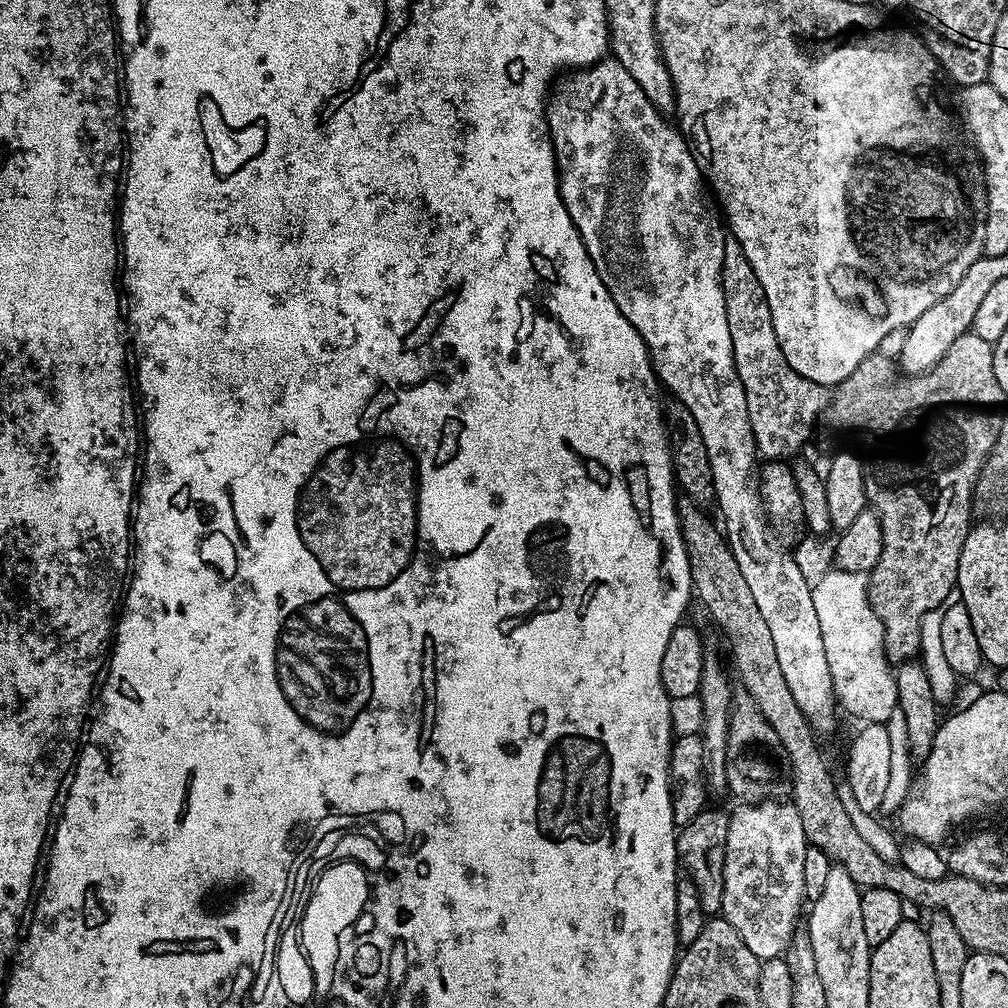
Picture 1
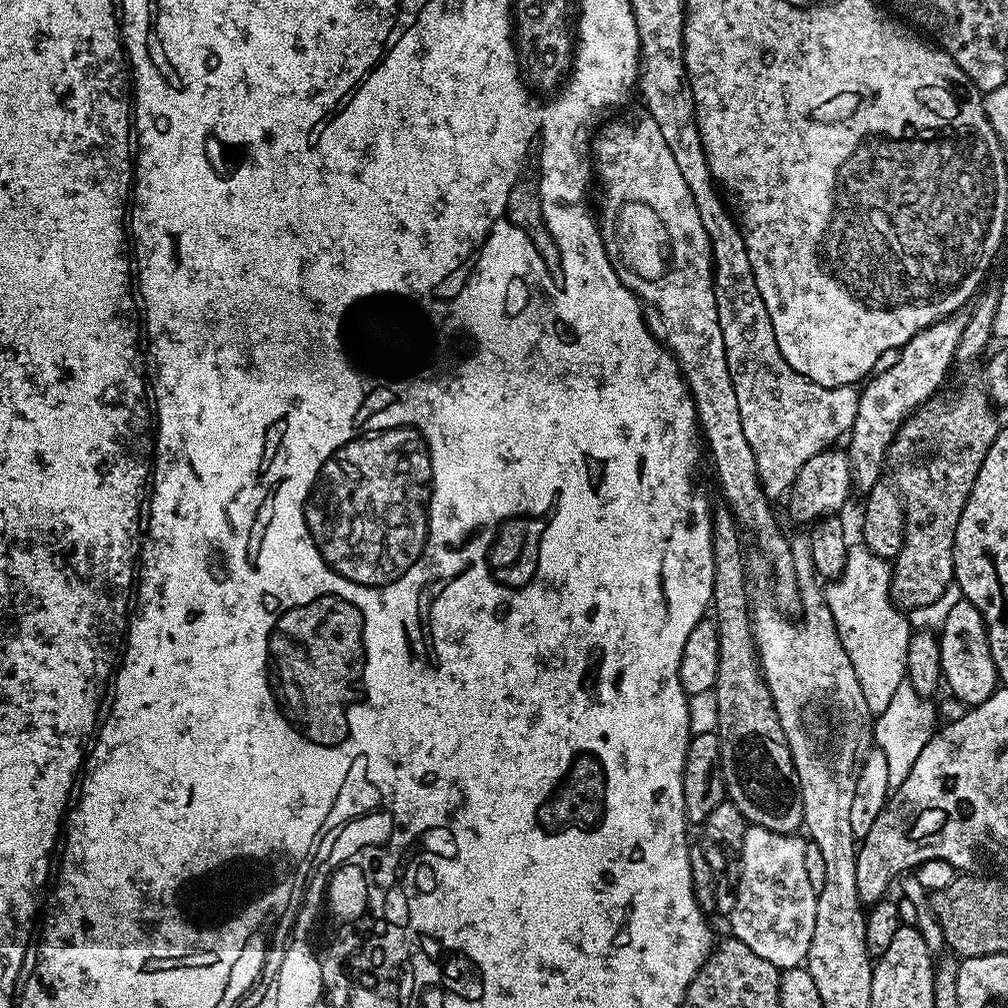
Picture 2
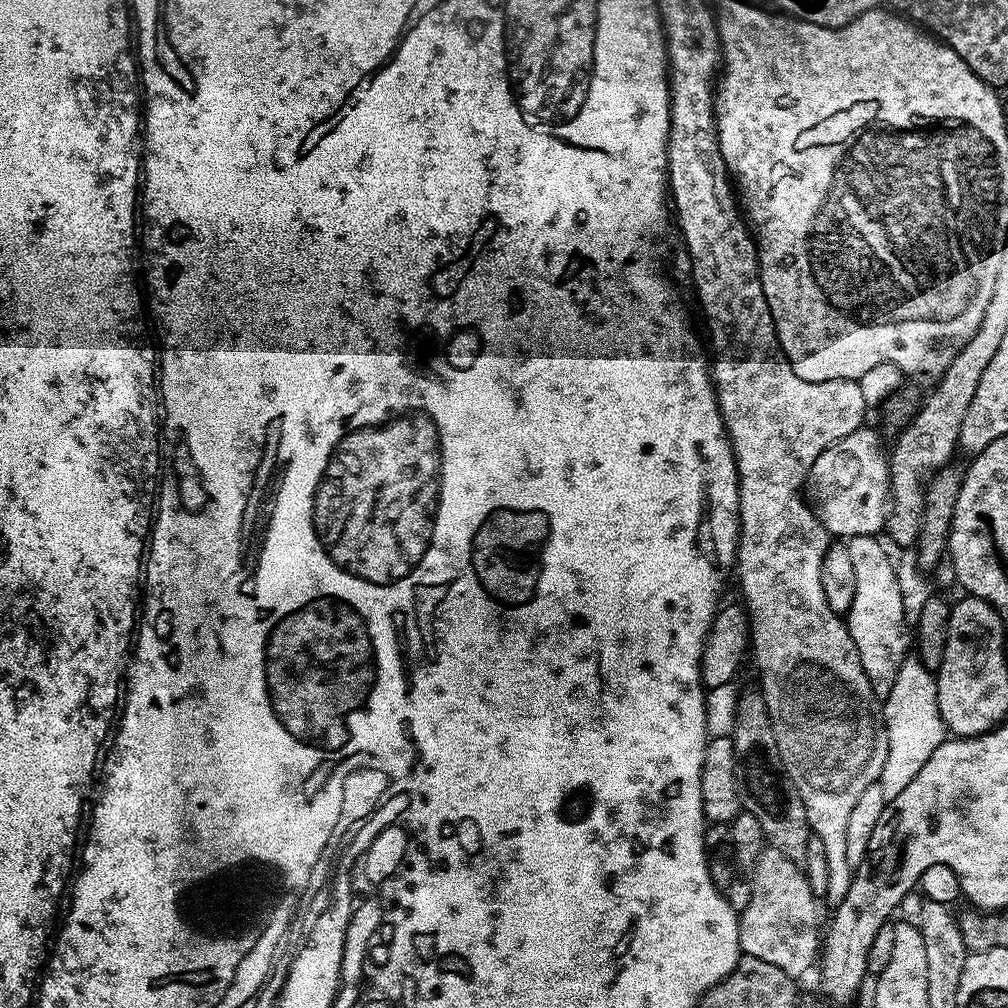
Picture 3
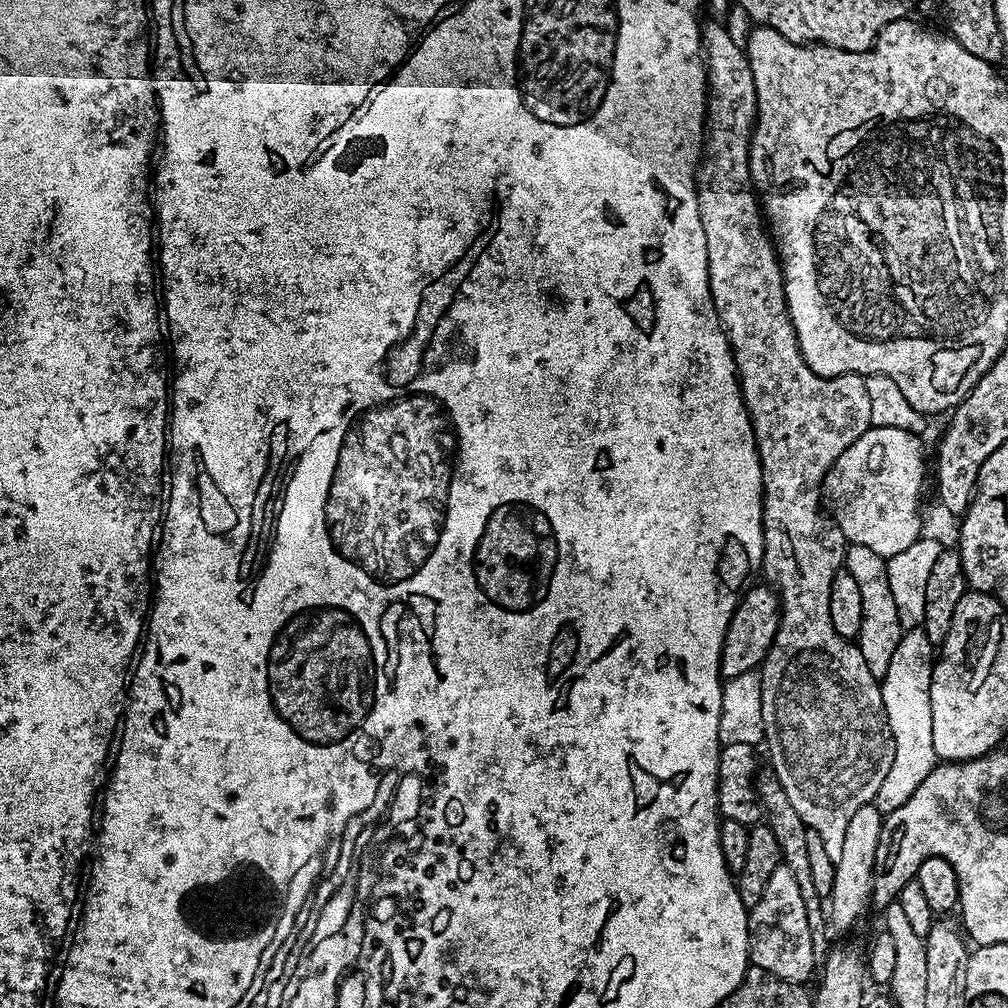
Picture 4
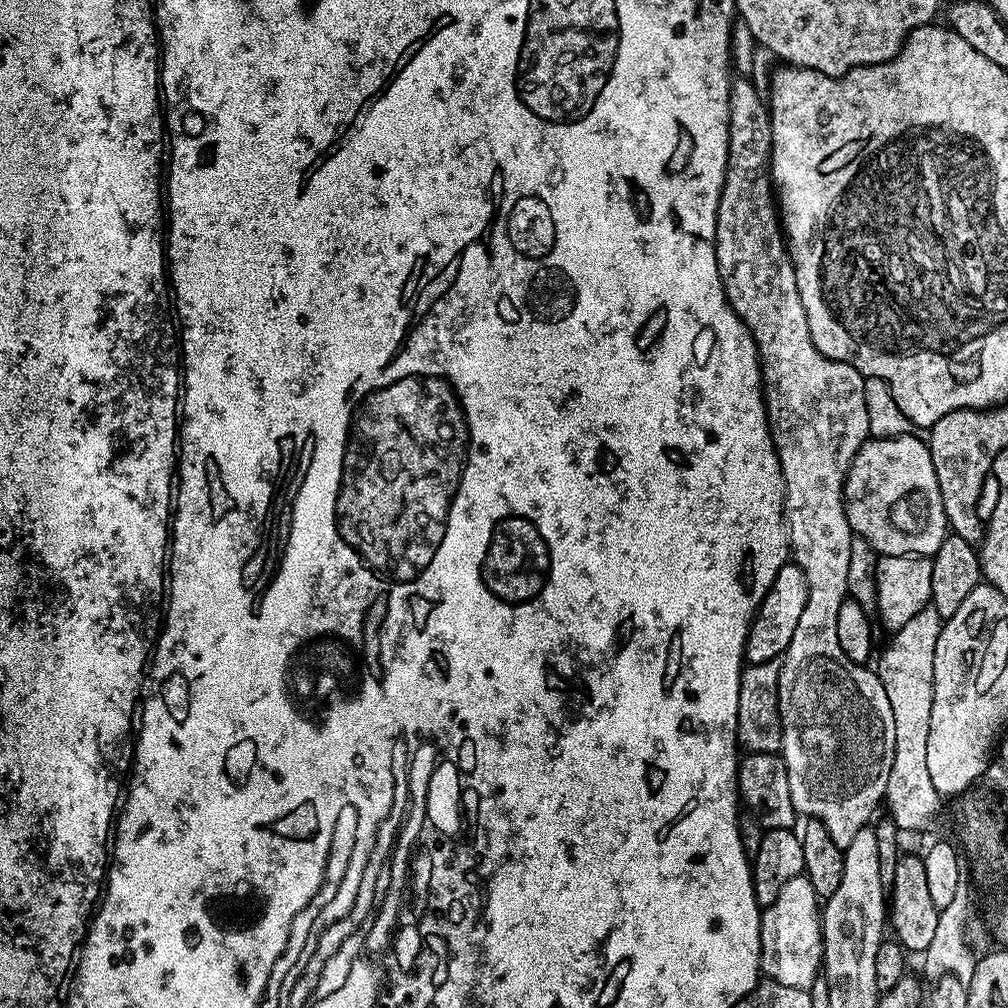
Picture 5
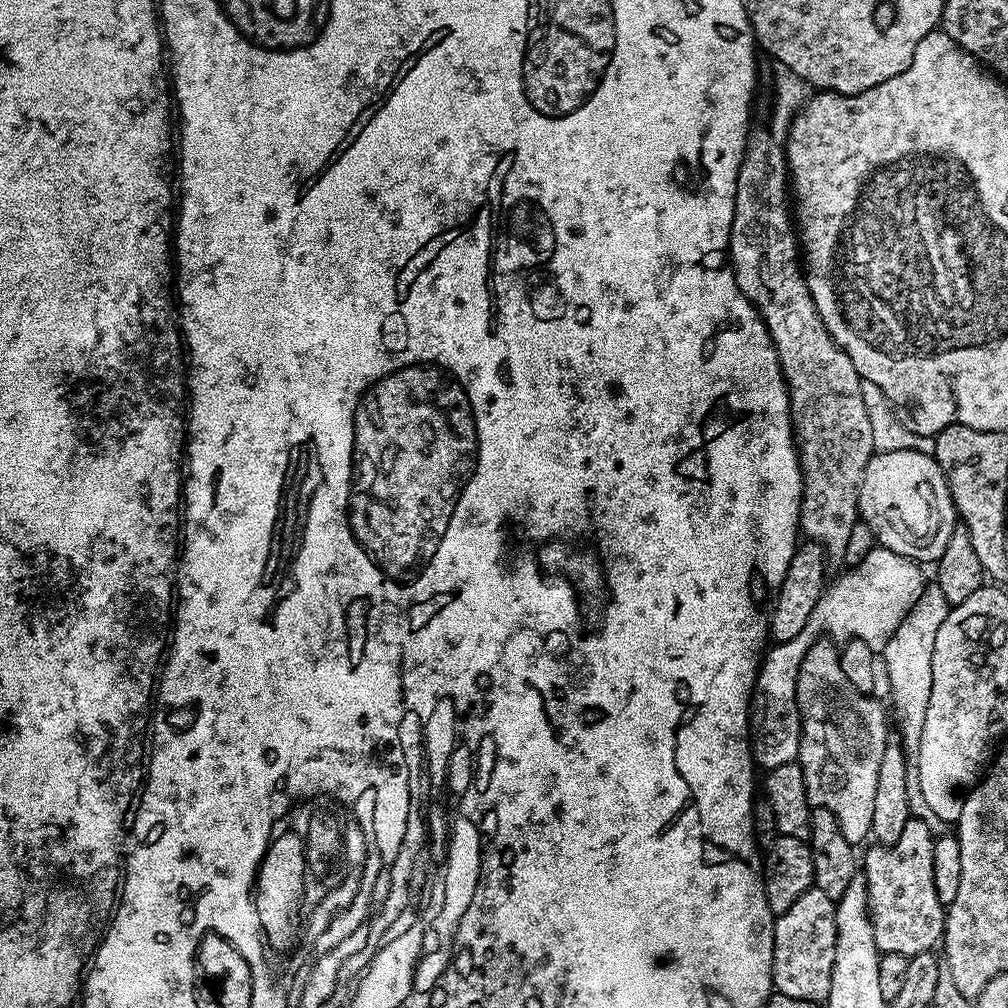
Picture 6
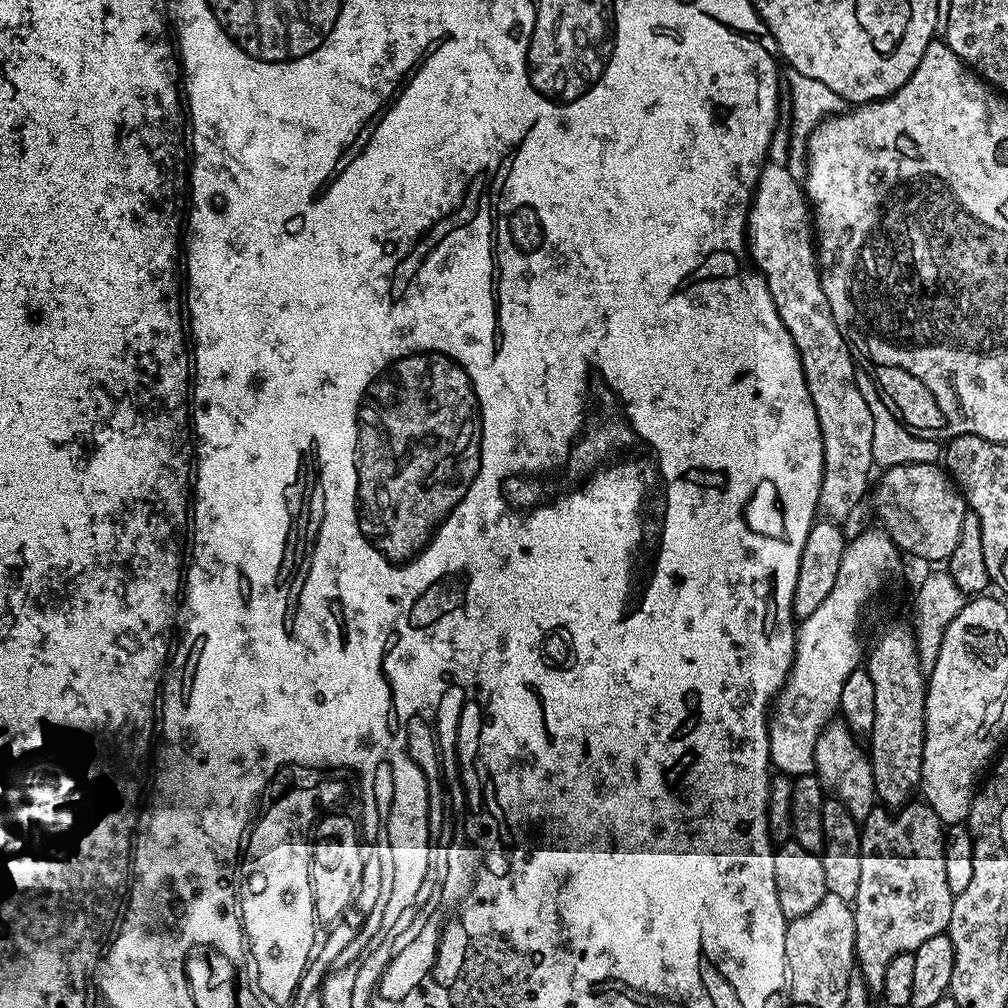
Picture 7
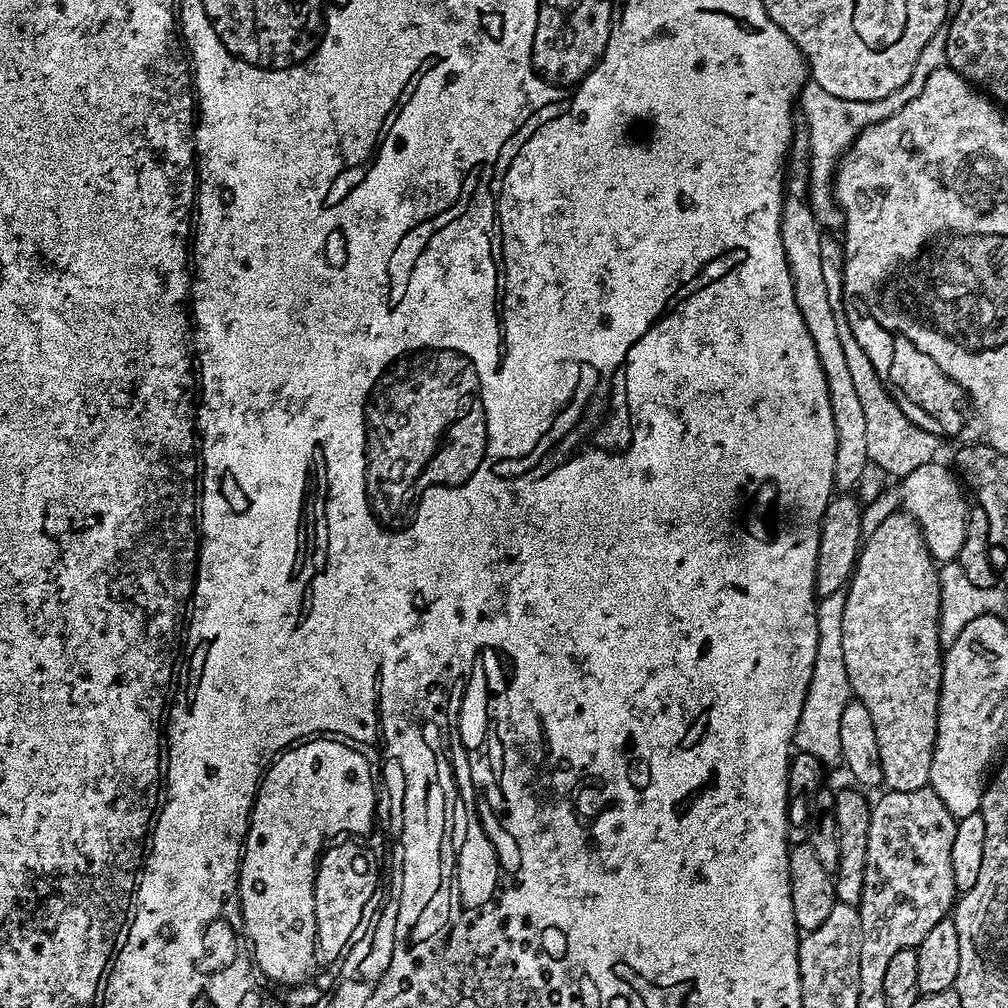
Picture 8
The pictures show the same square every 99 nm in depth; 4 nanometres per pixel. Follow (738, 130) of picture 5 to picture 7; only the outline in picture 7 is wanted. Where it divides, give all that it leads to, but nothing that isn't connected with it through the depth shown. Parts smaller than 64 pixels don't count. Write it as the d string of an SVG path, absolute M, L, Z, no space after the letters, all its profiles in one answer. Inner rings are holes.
M768 162L760 169L760 177L756 183L756 190L752 193L748 210L746 252L751 263L768 283L778 314L790 338L794 338L794 346L800 352L806 386L810 390L810 398L818 414L818 426L822 430L822 450L824 451L819 511L833 522L843 522L846 514L850 514L851 508L859 500L865 499L870 492L868 475L872 470L874 471L871 456L874 421L861 391L858 390L858 382L855 381L858 364L852 361L853 349L844 339L842 330L838 330L838 322L834 322L834 314L830 314L830 302L826 302L826 290L822 290L818 252L814 247L814 224L810 219L808 197L802 184L790 176L787 168ZM833 722L827 724L816 743L816 771L814 775L820 780L825 793L833 800L840 800L854 814L858 822L872 813L877 803L872 761L869 753L860 749L857 737L851 732L847 724Z

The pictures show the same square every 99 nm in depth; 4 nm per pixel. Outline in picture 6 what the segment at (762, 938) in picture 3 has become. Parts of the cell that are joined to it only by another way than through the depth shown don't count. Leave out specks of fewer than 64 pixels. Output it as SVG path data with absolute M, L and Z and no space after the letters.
M815 886L806 890L786 914L775 917L772 986L779 995L813 1002L827 1001L834 970L836 945L836 901L826 898Z

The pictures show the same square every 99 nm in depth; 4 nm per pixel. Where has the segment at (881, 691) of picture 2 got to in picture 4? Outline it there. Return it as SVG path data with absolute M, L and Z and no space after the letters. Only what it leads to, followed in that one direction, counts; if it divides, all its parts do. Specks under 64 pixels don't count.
M848 544L844 550L843 567L854 578L854 582L858 582L858 590L862 594L862 626L858 637L862 658L866 658L870 674L882 678L890 670L890 660L894 658L894 650L898 650L902 635L898 606L894 604L894 594L890 592L885 557L874 554L870 546Z

